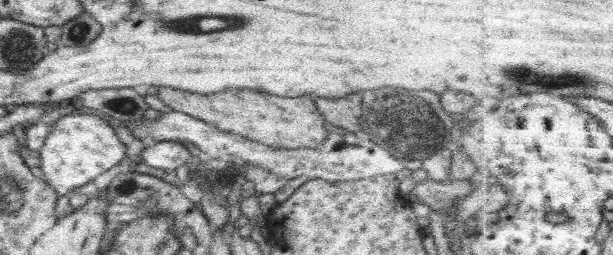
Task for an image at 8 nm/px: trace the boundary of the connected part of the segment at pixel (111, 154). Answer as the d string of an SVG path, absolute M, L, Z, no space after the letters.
M65 115L59 120L50 120L51 131L40 150L41 171L44 180L57 192L57 195L69 196L77 187L83 187L93 182L101 173L109 171L122 160L126 159L126 146L116 137L116 133L109 124L93 115Z

